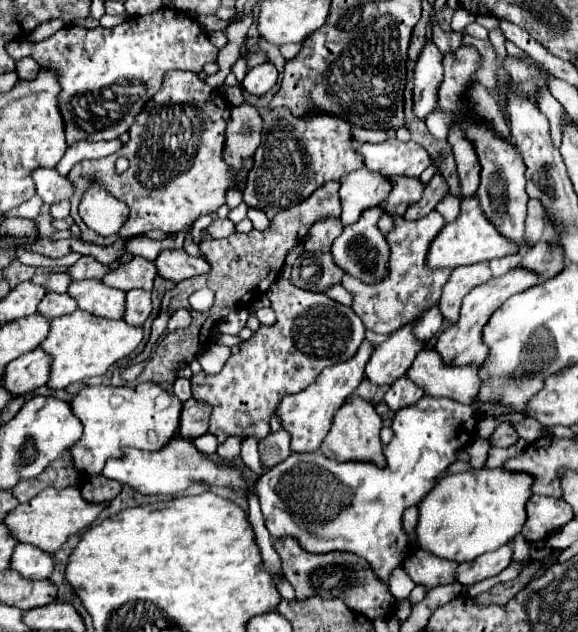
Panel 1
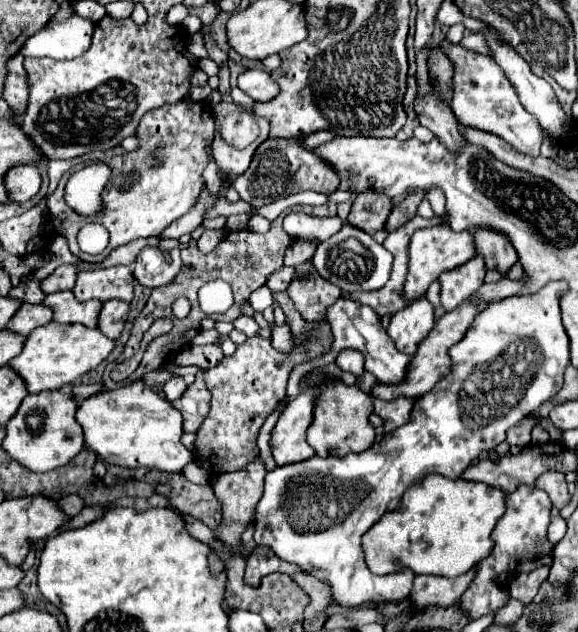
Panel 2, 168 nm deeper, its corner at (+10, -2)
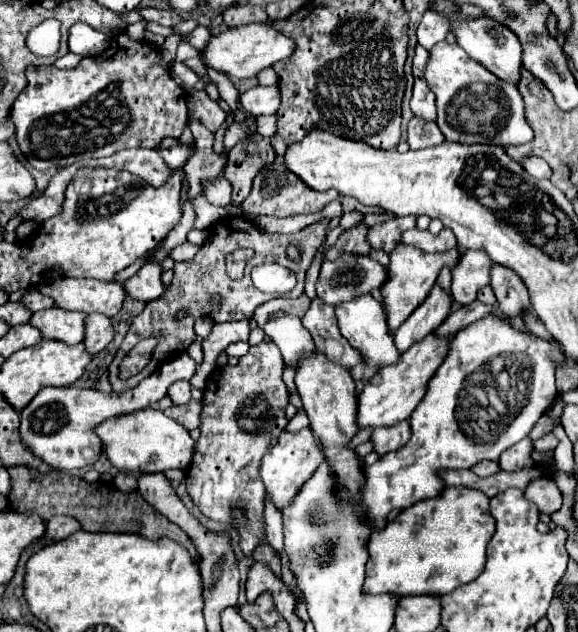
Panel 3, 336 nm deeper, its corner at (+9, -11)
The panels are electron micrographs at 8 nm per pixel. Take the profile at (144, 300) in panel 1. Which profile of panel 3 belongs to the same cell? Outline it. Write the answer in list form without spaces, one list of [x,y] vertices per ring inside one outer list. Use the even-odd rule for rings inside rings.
[[[90,314],[86,318],[86,350],[90,354],[98,354],[102,352],[110,342],[114,340],[114,328],[112,328],[112,320],[108,316],[98,316],[98,314]]]

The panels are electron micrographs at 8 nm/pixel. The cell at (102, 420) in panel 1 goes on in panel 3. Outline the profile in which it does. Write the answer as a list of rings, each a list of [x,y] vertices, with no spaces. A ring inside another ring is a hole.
[[[144,408],[126,416],[114,416],[110,420],[104,420],[98,428],[94,428],[94,434],[100,436],[102,440],[102,452],[108,456],[114,468],[132,474],[166,472],[170,468],[180,468],[180,470],[188,468],[188,464],[192,462],[194,440],[190,438],[186,428],[160,414],[162,410]]]

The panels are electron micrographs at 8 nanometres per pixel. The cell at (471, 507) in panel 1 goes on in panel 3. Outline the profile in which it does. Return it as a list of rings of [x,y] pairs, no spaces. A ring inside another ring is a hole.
[[[444,488],[440,496],[420,500],[410,508],[402,510],[396,520],[388,522],[382,532],[372,532],[368,540],[368,564],[364,592],[396,592],[400,596],[408,594],[450,594],[458,586],[474,580],[486,564],[486,544],[496,532],[496,520],[490,514],[490,498],[472,488]]]

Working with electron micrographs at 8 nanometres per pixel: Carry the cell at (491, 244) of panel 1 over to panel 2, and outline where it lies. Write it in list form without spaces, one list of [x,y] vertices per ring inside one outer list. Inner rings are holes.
[[[443,217],[443,225],[429,227],[429,229],[419,229],[411,241],[409,241],[409,271],[407,279],[403,283],[403,297],[409,301],[415,301],[425,295],[427,287],[431,281],[435,281],[443,271],[451,271],[457,265],[467,263],[475,255],[473,251],[473,233],[471,231],[461,231],[455,233],[449,229],[447,219]]]

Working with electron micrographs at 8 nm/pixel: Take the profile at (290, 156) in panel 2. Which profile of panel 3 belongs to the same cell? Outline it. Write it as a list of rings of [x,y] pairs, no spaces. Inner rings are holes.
[[[266,166],[252,184],[252,190],[248,198],[240,204],[242,212],[248,220],[256,220],[258,216],[292,216],[292,214],[310,214],[310,212],[320,212],[328,202],[336,200],[338,192],[326,190],[326,192],[314,192],[312,188],[306,188],[298,176],[280,176],[280,166]]]

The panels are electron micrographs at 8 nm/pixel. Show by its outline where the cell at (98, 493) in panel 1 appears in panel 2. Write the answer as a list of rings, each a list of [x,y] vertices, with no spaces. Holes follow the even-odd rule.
[[[67,495],[67,497],[59,499],[57,505],[59,505],[59,509],[61,509],[67,517],[75,517],[75,515],[81,513],[81,509],[83,509],[83,503],[81,503],[81,497],[79,497],[79,495]]]

